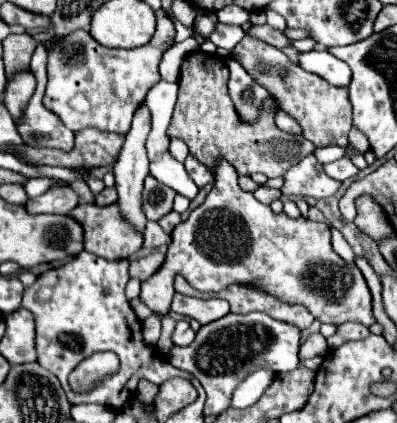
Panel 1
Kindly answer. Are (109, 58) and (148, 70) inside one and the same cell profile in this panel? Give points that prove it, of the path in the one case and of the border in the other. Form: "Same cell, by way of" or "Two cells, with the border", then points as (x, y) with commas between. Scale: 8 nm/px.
Same cell, by way of (128, 66)

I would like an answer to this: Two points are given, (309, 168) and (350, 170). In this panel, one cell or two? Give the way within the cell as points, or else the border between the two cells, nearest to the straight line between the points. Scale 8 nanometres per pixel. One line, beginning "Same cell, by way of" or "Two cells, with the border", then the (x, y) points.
Two cells, with the border (323, 164), (324, 173), (326, 173), (328, 177), (331, 177), (332, 179), (341, 182)

